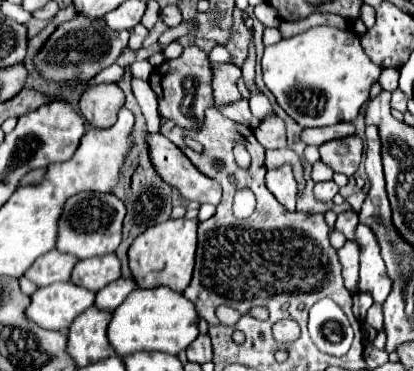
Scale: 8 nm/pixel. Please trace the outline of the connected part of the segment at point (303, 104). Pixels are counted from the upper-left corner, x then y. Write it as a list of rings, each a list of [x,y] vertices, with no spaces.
[[[315,26],[267,46],[261,66],[265,86],[273,92],[279,106],[303,128],[353,122],[369,98],[371,84],[381,74],[381,68],[365,54],[359,38],[351,30],[333,26]]]

